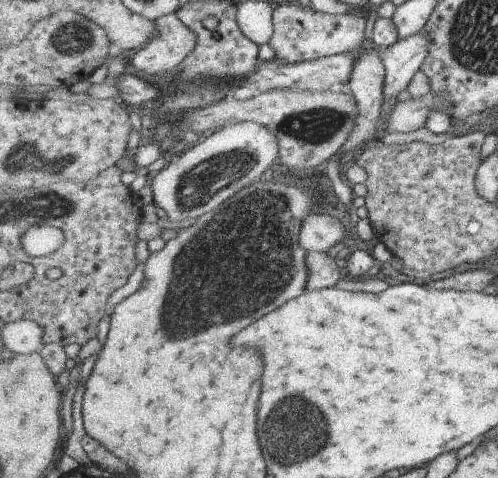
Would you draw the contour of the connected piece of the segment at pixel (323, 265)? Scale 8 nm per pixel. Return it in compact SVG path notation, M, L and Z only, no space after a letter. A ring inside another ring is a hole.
M309 251L309 270L312 277L309 278L308 290L324 290L336 287L342 280L342 270L335 257L325 252Z

